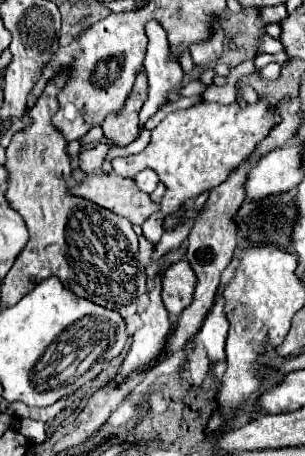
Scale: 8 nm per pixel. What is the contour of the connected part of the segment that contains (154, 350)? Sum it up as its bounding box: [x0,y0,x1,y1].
[119,278,173,378]

